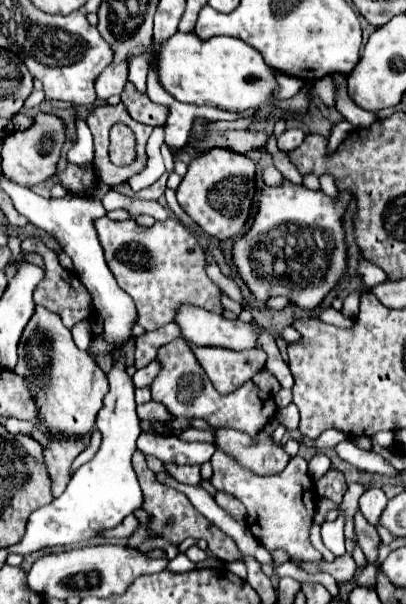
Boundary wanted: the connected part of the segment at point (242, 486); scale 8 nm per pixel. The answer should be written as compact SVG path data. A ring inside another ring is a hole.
M216 449L210 463L214 467L214 475L210 483L218 491L226 491L244 503L248 511L246 525L250 533L268 551L284 549L294 563L322 561L322 555L310 543L310 527L312 527L316 499L314 499L314 483L308 477L306 461L300 455L292 457L286 469L276 475L256 475L248 467L242 467L232 455L224 453L222 449Z

